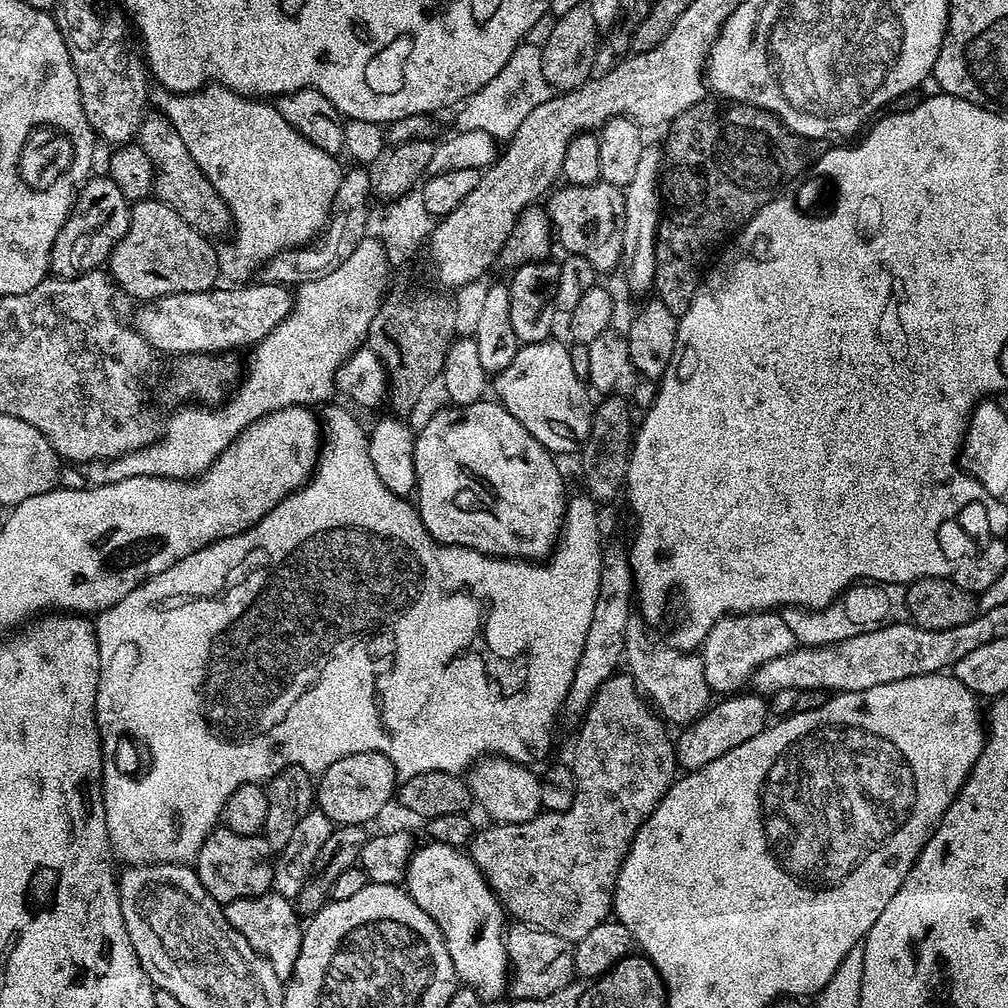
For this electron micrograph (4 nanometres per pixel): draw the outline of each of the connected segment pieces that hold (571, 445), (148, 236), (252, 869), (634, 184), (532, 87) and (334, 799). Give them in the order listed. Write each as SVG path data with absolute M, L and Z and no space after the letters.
M556 339L521 344L514 362L506 370L495 373L494 396L543 448L553 454L575 453L590 434L594 400L588 397L589 385L575 376L569 345Z
M137 200L131 205L125 236L116 241L107 258L106 271L121 293L133 296L136 302L156 300L172 292L209 292L221 279L220 258L212 244L209 237L182 222L161 200Z
M217 826L200 847L194 867L204 889L223 906L238 898L260 896L272 888L272 855L272 847L263 835L234 834L234 830Z
M646 146L642 150L642 158L638 162L638 171L634 173L634 179L623 188L624 205L626 214L624 215L624 225L622 226L622 272L628 275L628 288L632 292L653 291L656 282L656 235L660 225L660 214L662 211L662 193L659 183L662 179L662 152L659 147L652 148Z
M530 40L523 41L515 48L514 53L510 54L510 59L506 62L506 66L491 79L490 82L476 91L459 107L460 112L456 116L455 129L459 132L466 130L482 130L484 133L490 134L497 141L506 142L513 136L514 131L518 130L519 124L535 109L537 106L542 106L543 102L549 100L554 94L554 90L546 82L546 76L542 73L542 54L541 45L539 43L532 44Z
M359 752L358 754L350 754L346 758L338 758L338 762L334 762L334 766L319 773L314 784L314 804L319 812L326 814L326 818L332 820L333 825L367 825L368 820L374 819L391 800L393 803L397 792L398 777L390 758L386 758L386 754L378 754L377 752Z

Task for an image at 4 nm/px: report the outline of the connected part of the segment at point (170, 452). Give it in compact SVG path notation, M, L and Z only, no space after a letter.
M364 237L362 242L360 242L358 244L358 246L356 246L354 248L353 253L351 253L349 255L349 257L346 258L346 260L344 262L340 263L338 267L336 267L334 270L332 270L330 272L327 272L327 274L325 274L324 276L318 277L317 280L308 280L305 284L301 284L301 285L299 285L299 287L297 287L295 289L295 292L294 292L293 298L292 298L292 308L288 312L288 317L285 318L284 321L281 322L281 324L279 324L278 326L274 326L274 330L270 334L266 334L266 338L262 338L260 340L260 343L255 345L255 347L253 347L251 349L250 355L252 355L252 357L249 358L248 364L247 364L247 360L246 360L246 371L243 373L242 379L239 381L239 383L237 383L235 385L234 391L231 393L231 395L229 395L227 397L227 399L225 399L223 401L223 403L221 403L219 405L219 407L216 407L216 406L180 406L180 407L177 407L180 409L178 409L177 412L174 413L173 416L170 417L168 421L166 419L163 421L162 431L161 431L160 435L157 436L156 441L154 441L152 444L147 444L147 446L145 446L145 448L139 448L138 450L134 450L133 452L127 452L126 454L122 454L121 456L116 456L112 460L92 460L89 462L89 464L83 465L82 472L84 472L85 478L88 479L85 481L87 481L87 483L89 485L95 486L97 484L113 484L114 482L122 482L126 478L138 478L139 476L161 476L162 478L170 478L171 480L187 480L193 476L199 476L200 473L204 472L205 469L210 467L211 464L214 462L214 458L218 458L218 454L222 454L222 450L226 450L226 446L230 446L230 442L234 442L234 438L238 438L238 434L242 434L242 430L246 430L246 426L250 426L256 420L261 420L261 418L263 416L265 416L266 414L270 414L274 410L288 408L289 405L291 405L291 404L298 404L301 406L317 406L316 404L321 403L320 405L323 405L325 402L328 402L328 401L323 402L323 400L330 399L332 395L336 396L337 392L338 392L337 387L336 387L336 383L335 383L335 375L337 374L338 368L341 366L341 364L343 364L344 361L346 361L346 359L349 357L349 355L351 355L351 353L355 352L355 350L361 345L363 338L368 333L369 322L372 320L372 313L377 310L377 308L380 305L381 298L383 297L382 290L384 288L384 282L386 280L387 272L388 273L390 272L390 267L388 265L388 261L386 260L386 254L385 254L385 250L383 248L382 244L380 243L380 241L378 241L374 238Z

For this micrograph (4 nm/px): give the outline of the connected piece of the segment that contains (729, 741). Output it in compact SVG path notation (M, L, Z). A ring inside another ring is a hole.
M732 694L711 705L708 711L695 723L685 727L679 737L675 737L676 763L681 769L701 768L714 758L722 758L734 746L742 746L742 742L750 742L769 723L769 701L755 694Z

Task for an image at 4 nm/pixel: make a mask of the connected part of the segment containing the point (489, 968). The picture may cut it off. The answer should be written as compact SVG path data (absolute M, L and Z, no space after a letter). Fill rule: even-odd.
M435 842L425 843L413 851L408 863L408 898L439 926L440 938L446 942L448 963L454 966L457 981L463 987L473 988L485 1002L496 1000L510 988L510 965L504 945L504 905L493 894L467 851Z

